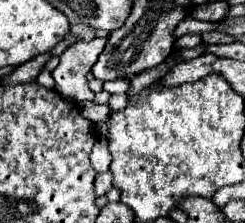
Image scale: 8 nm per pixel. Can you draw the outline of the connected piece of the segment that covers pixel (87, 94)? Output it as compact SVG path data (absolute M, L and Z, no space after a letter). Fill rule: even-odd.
M93 38L89 42L79 40L61 54L61 62L53 70L53 78L55 78L55 90L63 98L69 98L71 102L93 100L95 94L89 88L87 74L91 72L105 44L107 38Z

